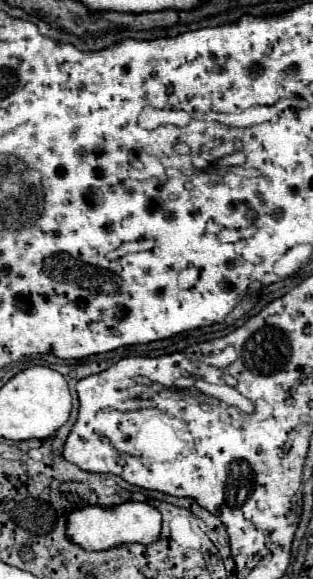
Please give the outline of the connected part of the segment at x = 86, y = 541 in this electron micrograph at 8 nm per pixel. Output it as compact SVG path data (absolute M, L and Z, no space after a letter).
M125 501L117 507L81 507L69 515L69 539L87 551L107 551L113 547L141 543L151 545L161 537L161 513L149 503Z

